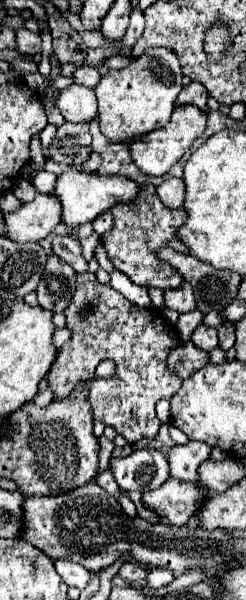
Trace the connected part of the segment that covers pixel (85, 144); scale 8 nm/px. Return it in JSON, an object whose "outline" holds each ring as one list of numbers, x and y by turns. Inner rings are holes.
{"outline":[[65,123,59,127,51,147,49,157,55,163,81,167,91,153,89,123]]}

